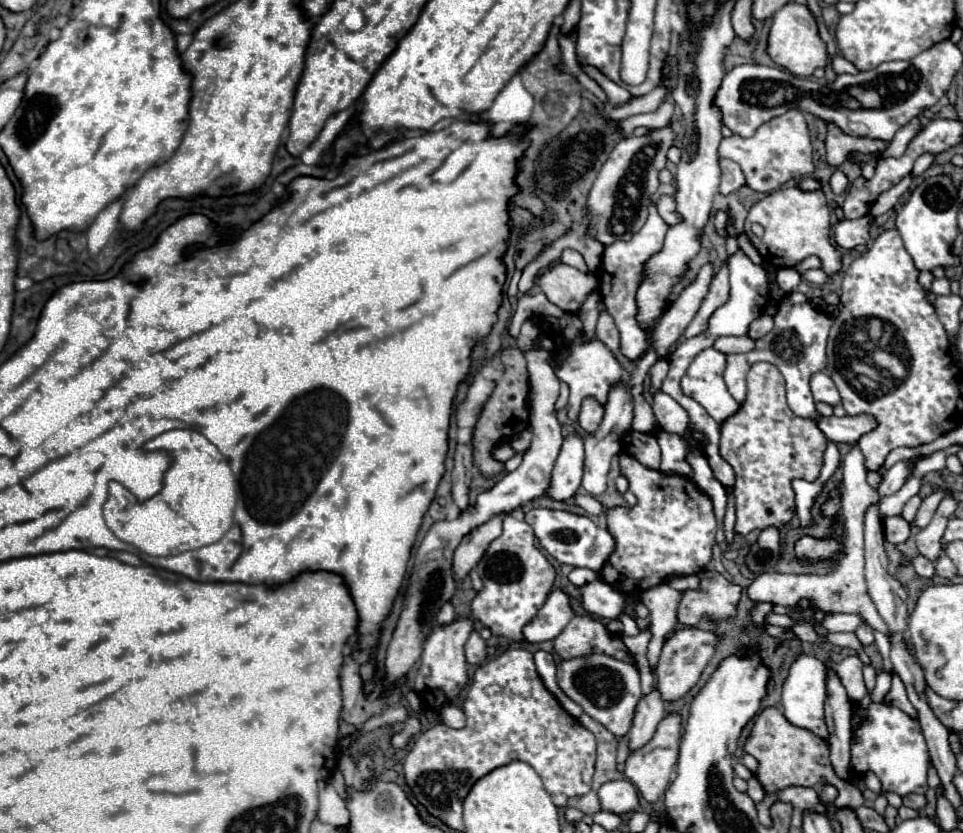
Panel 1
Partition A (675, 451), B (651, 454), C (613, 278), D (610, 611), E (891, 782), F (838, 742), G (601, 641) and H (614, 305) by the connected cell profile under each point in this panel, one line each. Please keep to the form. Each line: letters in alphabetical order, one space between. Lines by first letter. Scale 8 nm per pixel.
A
B
C H
D
E
F
G

